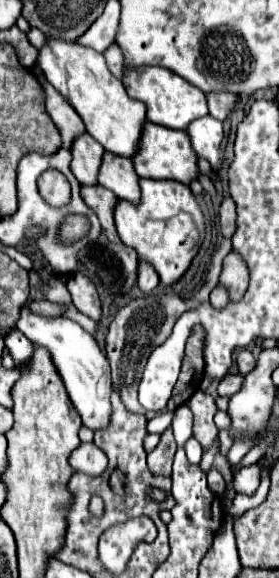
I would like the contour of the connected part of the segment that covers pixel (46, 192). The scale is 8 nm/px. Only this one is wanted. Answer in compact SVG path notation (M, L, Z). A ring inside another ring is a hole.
M50 169L39 176L37 188L41 198L53 206L53 208L63 208L71 200L71 186L66 177L59 171Z

